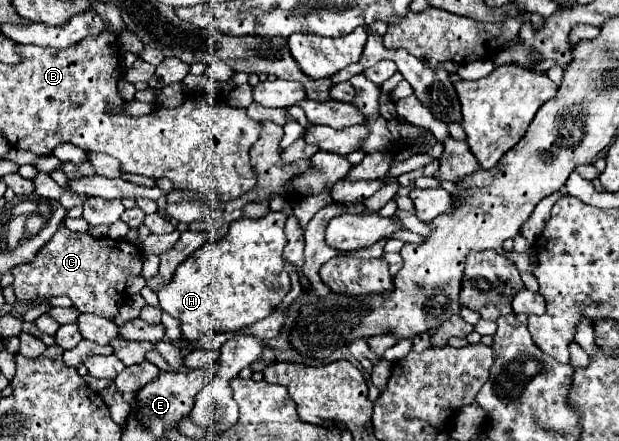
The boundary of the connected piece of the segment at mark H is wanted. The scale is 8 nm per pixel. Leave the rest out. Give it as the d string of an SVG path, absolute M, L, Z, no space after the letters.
M270 211L260 219L238 219L230 223L230 229L222 241L210 241L198 251L194 251L184 263L178 265L168 285L158 291L160 307L170 313L182 325L182 337L186 341L196 341L208 331L214 333L236 333L242 327L248 327L264 317L268 317L288 295L290 277L282 267L282 251L288 243L286 233L286 215Z

